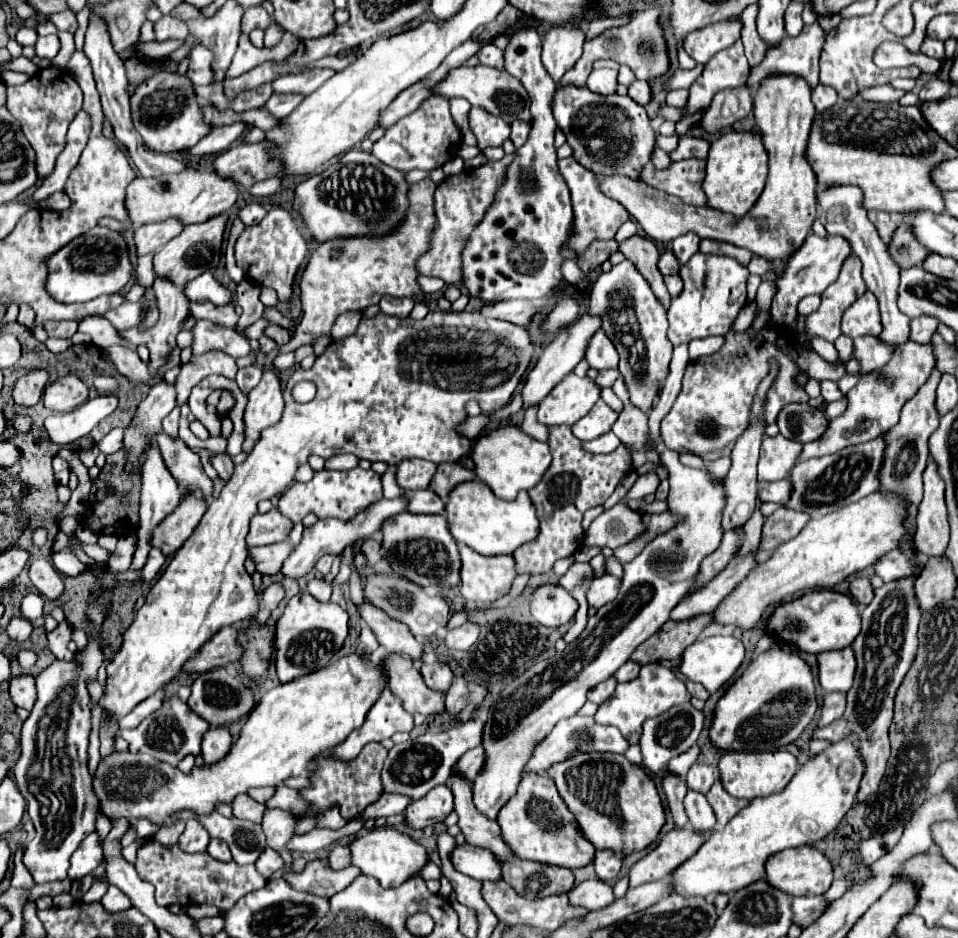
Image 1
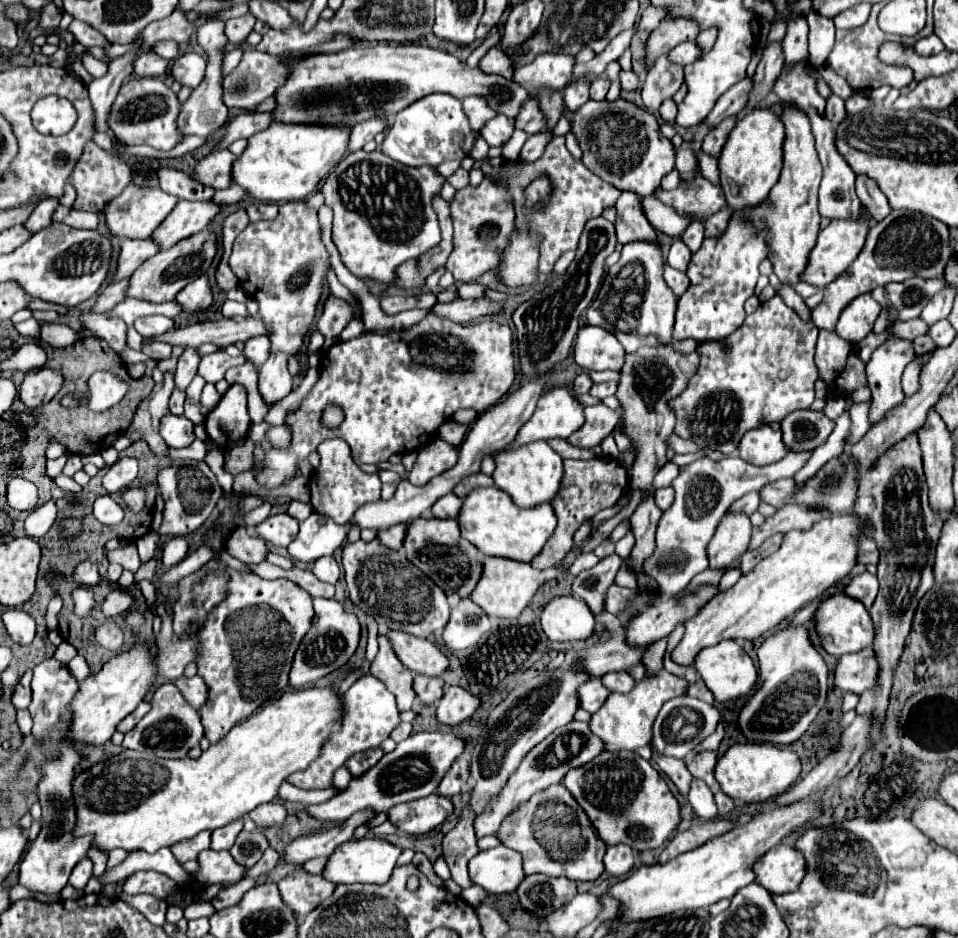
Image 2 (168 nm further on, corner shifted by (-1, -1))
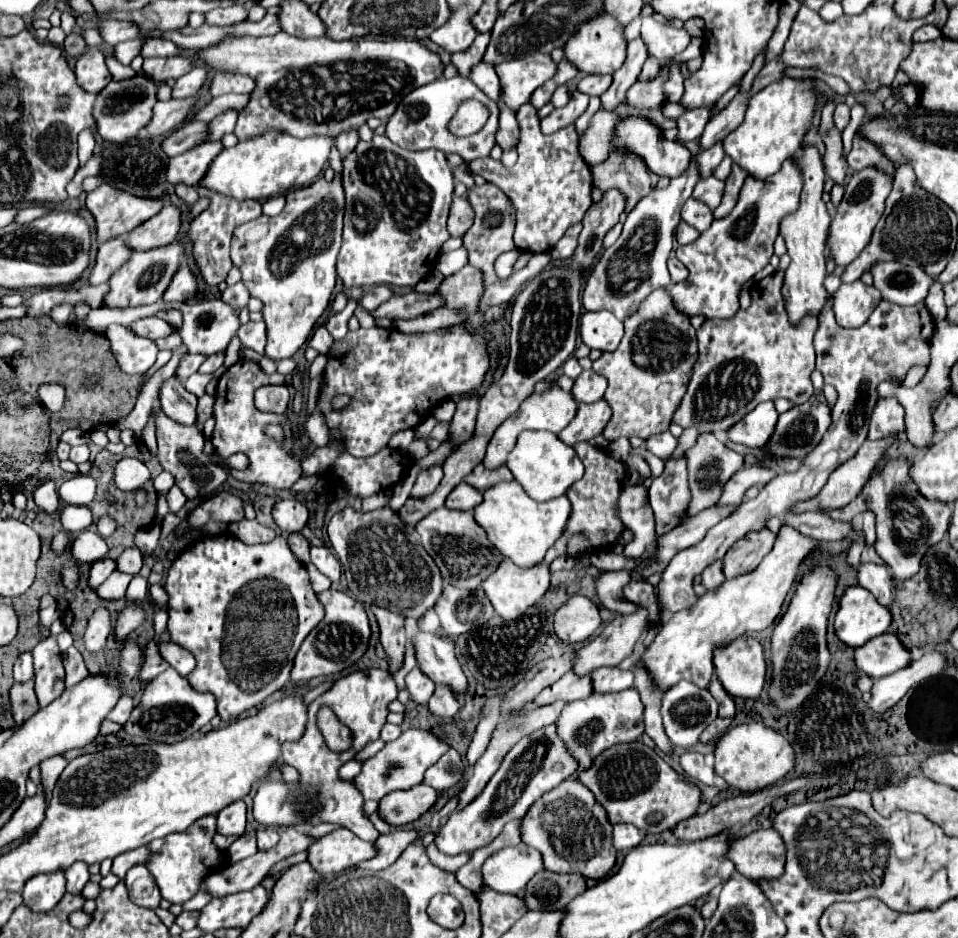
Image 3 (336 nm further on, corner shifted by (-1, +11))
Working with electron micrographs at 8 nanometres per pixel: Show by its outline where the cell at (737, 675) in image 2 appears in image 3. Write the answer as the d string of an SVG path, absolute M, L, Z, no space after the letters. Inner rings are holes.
M744 635L736 637L724 645L724 649L714 649L716 677L722 687L734 697L758 697L766 681L766 663L762 645Z

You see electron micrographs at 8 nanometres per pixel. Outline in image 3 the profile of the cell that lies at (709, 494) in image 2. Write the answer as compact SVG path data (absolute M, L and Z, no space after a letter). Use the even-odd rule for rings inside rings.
M714 433L698 435L696 445L690 447L684 453L684 457L686 457L686 463L688 463L688 483L690 483L690 495L692 495L690 505L686 509L686 515L692 517L692 515L696 515L696 513L700 513L700 511L704 511L704 509L708 509L708 507L718 503L720 493L724 489L724 483L728 479L732 479L732 475L736 471L742 469L744 461L742 461L742 457L738 453L726 449L726 445Z

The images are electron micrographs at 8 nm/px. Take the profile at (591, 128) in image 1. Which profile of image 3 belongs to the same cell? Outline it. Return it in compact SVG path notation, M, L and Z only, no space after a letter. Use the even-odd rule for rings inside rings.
M636 115L620 119L620 125L616 127L616 137L612 139L612 147L618 149L620 153L632 153L640 157L646 163L648 171L660 177L670 177L670 179L678 177L688 167L688 161L692 157L692 153L686 147L682 147L682 143L668 141L652 121L644 117L636 117Z

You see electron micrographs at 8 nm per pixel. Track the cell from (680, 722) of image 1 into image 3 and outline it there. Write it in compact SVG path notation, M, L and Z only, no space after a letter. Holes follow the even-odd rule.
M680 681L676 687L668 689L668 693L662 695L662 719L664 719L664 731L670 737L670 741L676 747L690 749L698 743L700 733L718 717L718 703L710 695L708 689L700 689L692 685L690 681Z

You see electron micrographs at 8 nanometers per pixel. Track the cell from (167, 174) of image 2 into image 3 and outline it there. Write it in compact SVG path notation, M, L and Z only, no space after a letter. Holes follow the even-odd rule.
M174 185L174 189L176 189L176 195L180 199L184 199L186 203L196 203L196 199L200 195L210 197L210 207L192 221L190 235L194 239L196 265L198 265L204 281L208 285L220 285L226 279L228 271L232 269L232 261L230 261L230 237L232 237L232 231L234 231L234 227L262 215L260 201L232 201L230 197L224 197L222 193L212 193L212 189L204 189L202 185L192 185L192 187Z

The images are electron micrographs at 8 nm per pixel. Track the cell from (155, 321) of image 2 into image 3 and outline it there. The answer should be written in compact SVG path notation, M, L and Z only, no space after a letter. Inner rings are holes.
M170 309L170 311L160 311L160 313L156 313L160 319L164 319L164 321L168 321L172 327L176 327L176 329L180 329L180 325L182 325L182 313L180 311L176 311L176 309Z

